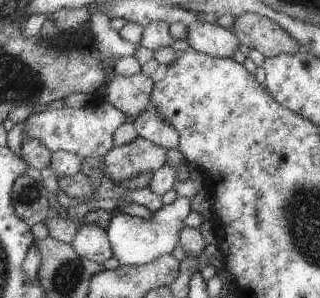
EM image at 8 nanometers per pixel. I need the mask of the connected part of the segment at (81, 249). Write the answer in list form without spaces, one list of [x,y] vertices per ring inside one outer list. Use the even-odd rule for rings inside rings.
[[[83,224],[72,245],[84,260],[91,259],[102,263],[114,256],[110,236],[107,234],[106,228],[100,224]]]

